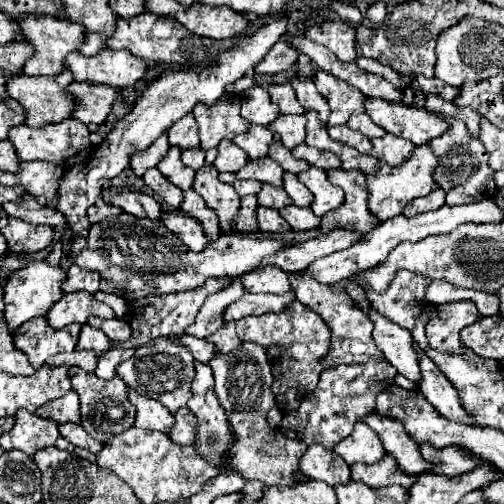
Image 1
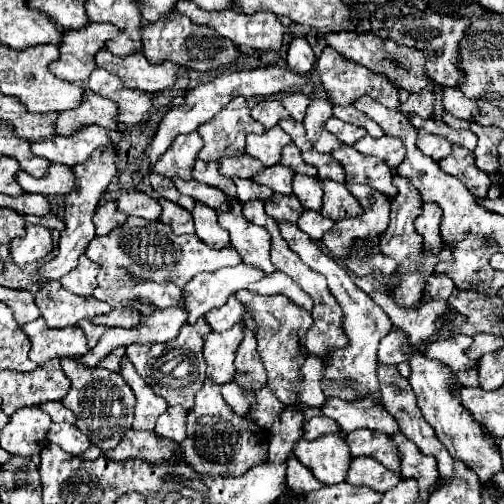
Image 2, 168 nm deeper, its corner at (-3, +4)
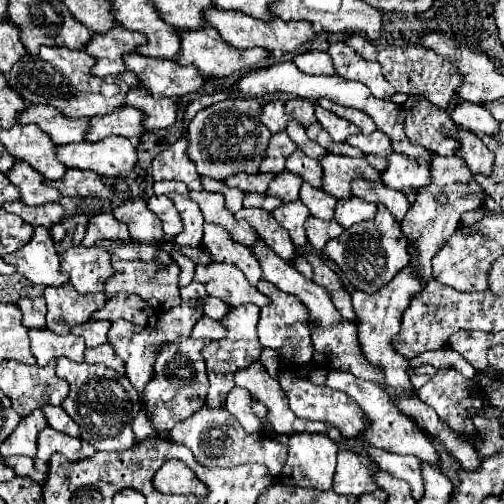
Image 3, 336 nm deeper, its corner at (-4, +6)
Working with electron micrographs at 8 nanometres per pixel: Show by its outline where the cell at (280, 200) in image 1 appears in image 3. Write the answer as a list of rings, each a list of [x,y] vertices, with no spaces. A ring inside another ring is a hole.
[[[301,200],[283,204],[273,212],[275,220],[279,222],[281,228],[285,228],[295,244],[295,248],[305,248],[307,246],[307,236],[305,236],[305,222],[311,216],[309,210],[303,206]]]

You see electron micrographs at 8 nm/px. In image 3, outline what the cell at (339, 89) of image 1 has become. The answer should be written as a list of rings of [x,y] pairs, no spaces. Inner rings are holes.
[[[345,42],[333,44],[329,48],[329,56],[333,58],[335,70],[345,80],[357,80],[371,88],[371,92],[379,98],[389,98],[393,94],[393,88],[385,82],[385,76],[381,72],[381,66],[377,62],[363,60],[357,52],[353,52],[351,46]]]

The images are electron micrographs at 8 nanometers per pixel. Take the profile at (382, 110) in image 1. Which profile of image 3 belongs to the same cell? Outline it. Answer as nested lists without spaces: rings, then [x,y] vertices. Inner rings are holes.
[[[451,130],[447,134],[453,134],[453,138],[459,140],[459,150],[457,156],[465,162],[465,166],[471,170],[471,174],[481,174],[481,176],[491,176],[491,166],[493,166],[493,152],[477,138],[473,132],[467,130]]]

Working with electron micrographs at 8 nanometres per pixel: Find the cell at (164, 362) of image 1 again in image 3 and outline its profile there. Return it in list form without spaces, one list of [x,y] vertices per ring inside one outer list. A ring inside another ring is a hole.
[[[181,338],[177,344],[161,346],[153,370],[153,380],[143,390],[143,402],[149,422],[157,434],[173,430],[173,426],[205,406],[205,394],[209,388],[205,360],[201,358],[203,346],[209,342],[195,338]]]

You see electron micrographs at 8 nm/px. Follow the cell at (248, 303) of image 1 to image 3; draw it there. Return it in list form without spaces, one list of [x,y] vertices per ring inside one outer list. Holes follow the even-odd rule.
[[[203,316],[197,320],[191,336],[193,338],[207,338],[207,340],[221,340],[225,336],[225,328],[217,320]]]

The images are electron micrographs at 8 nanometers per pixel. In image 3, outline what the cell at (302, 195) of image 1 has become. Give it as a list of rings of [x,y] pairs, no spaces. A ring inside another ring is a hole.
[[[305,182],[299,198],[311,210],[311,216],[321,220],[333,220],[333,210],[337,206],[337,200],[329,198],[329,194],[323,194],[323,190],[317,190]]]

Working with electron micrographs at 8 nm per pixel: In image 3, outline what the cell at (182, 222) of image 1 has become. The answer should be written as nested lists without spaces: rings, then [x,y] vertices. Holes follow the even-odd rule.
[[[151,196],[147,200],[147,206],[161,220],[167,238],[173,238],[175,234],[181,232],[181,218],[179,218],[177,208],[173,206],[173,202],[169,202],[169,198],[165,198],[165,196]]]

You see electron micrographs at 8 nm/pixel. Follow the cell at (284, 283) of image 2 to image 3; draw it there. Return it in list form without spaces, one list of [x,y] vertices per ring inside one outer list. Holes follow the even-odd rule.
[[[261,280],[257,284],[257,290],[261,294],[265,294],[267,298],[271,298],[271,304],[261,308],[261,318],[259,318],[259,326],[257,326],[261,344],[277,350],[281,360],[285,360],[285,362],[291,362],[297,366],[307,366],[313,358],[313,344],[311,344],[311,332],[307,326],[309,314],[305,314],[305,306],[301,306],[301,302],[297,302],[297,298],[289,298],[289,294],[281,294],[279,290],[273,290],[273,286],[269,286],[269,282],[265,282],[265,280]]]

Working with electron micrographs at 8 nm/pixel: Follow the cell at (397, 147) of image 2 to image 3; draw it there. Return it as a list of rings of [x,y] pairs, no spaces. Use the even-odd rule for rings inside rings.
[[[375,130],[369,136],[365,136],[365,134],[349,136],[347,144],[363,150],[363,154],[377,154],[381,158],[387,158],[391,154],[391,140],[385,134],[381,134],[379,130]]]

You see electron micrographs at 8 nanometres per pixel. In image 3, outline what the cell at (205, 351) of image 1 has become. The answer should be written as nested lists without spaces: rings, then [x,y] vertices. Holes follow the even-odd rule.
[[[243,304],[237,308],[231,308],[223,318],[221,324],[227,330],[227,336],[223,340],[215,340],[211,344],[207,344],[203,348],[203,358],[205,358],[205,366],[207,366],[207,376],[209,376],[209,390],[207,390],[207,406],[209,408],[221,408],[225,406],[225,398],[231,392],[233,384],[233,376],[237,370],[251,366],[253,362],[259,360],[263,344],[259,342],[257,336],[257,322],[259,322],[259,308],[255,304]]]

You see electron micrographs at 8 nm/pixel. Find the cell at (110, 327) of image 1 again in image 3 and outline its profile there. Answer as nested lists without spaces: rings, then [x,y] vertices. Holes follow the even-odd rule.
[[[119,292],[113,298],[109,298],[107,304],[101,310],[97,310],[97,314],[93,314],[93,318],[109,320],[109,322],[115,322],[117,318],[125,318],[133,324],[145,326],[153,314],[155,314],[155,310],[143,298],[137,298],[135,294]]]

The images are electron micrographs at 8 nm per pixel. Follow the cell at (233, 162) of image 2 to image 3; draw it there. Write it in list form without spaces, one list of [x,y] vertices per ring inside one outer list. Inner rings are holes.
[[[261,172],[259,174],[235,174],[233,178],[227,178],[227,184],[235,186],[243,192],[261,192],[261,194],[265,194],[271,180],[273,180],[271,174],[261,174]]]

